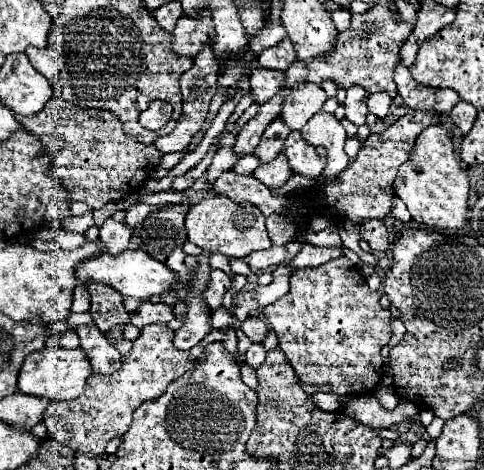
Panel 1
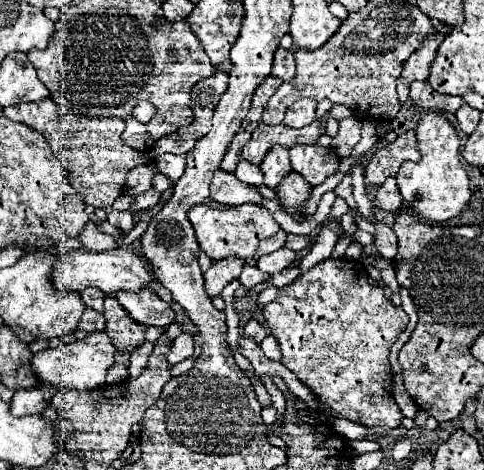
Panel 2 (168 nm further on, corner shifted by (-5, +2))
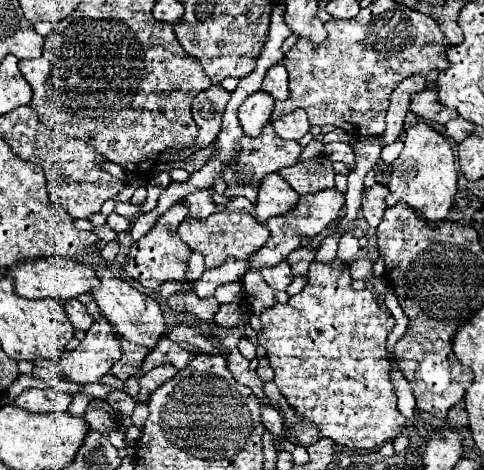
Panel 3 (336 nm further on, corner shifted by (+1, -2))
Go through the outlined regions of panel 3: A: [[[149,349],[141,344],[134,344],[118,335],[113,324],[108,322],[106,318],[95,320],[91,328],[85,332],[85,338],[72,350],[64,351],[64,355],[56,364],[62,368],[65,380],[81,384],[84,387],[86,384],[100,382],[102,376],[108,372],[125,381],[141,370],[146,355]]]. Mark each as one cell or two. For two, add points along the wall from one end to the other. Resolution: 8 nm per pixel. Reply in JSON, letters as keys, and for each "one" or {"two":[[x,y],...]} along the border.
{"A":{"two":[[118,335],[121,355],[111,366],[111,371]]}}

